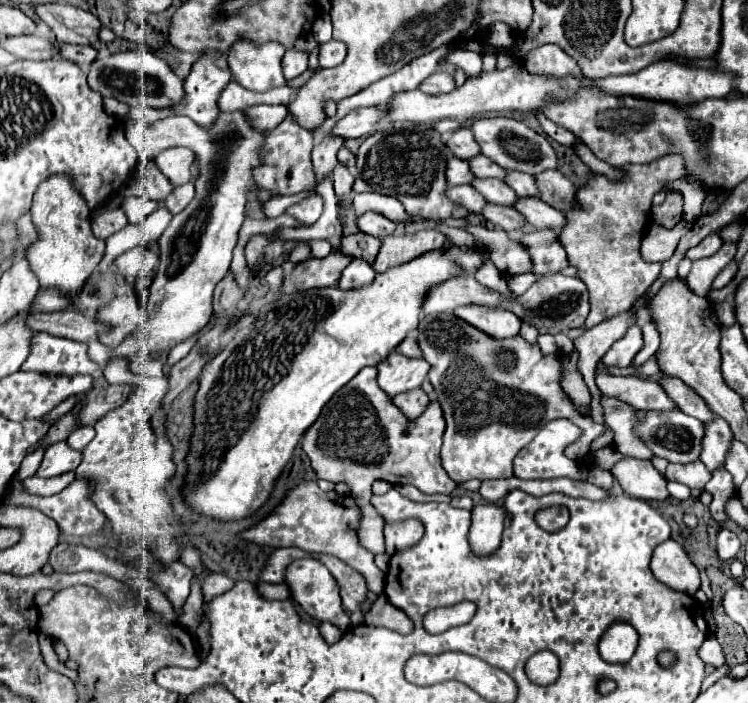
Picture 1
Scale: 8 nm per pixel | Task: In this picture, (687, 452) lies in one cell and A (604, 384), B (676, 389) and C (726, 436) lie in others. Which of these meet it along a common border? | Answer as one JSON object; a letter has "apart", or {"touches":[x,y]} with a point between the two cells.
{"A":{"touches":[654,409]},"B":{"touches":[689,415]},"C":{"touches":[701,440]}}

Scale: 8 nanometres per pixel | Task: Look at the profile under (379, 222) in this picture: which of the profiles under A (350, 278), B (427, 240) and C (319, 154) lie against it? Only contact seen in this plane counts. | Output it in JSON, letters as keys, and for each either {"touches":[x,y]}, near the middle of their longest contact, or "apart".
{"A":"apart","B":{"touches":[389,235]},"C":"apart"}

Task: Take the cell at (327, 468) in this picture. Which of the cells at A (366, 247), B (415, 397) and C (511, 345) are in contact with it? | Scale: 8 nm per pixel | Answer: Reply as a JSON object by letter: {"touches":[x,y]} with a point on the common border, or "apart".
{"A":"apart","B":{"touches":[405,414]},"C":{"touches":[442,442]}}

